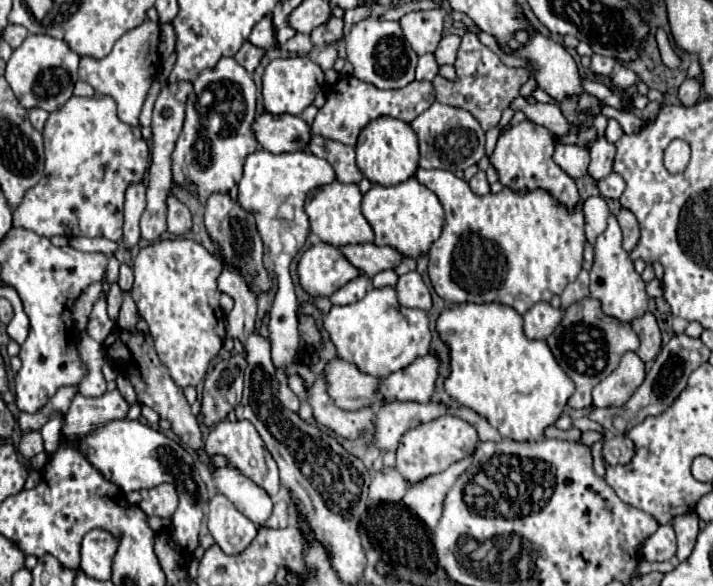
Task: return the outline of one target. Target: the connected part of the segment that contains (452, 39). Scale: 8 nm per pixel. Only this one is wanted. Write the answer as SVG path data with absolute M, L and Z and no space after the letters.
M448 35L440 41L434 57L438 61L438 65L454 65L456 61L456 53L458 53L458 45L460 45L460 37L458 35Z

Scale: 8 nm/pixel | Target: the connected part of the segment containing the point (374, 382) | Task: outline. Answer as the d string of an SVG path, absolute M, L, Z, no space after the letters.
M332 359L326 365L328 393L342 409L362 409L362 407L382 407L386 403L380 387L380 379L362 373L354 363L344 359Z

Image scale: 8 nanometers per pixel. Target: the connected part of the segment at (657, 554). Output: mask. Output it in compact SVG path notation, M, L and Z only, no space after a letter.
M670 523L660 525L658 531L654 535L650 535L648 541L644 541L644 545L640 549L640 555L646 561L670 561L676 555L674 527Z

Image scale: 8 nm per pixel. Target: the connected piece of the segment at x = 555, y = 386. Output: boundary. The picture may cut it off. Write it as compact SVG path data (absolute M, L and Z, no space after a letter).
M456 305L446 309L436 323L440 339L450 347L450 367L452 373L446 379L446 393L456 399L460 405L470 407L478 415L486 417L492 427L498 429L502 437L508 437L518 443L536 441L544 435L544 429L554 425L564 413L568 399L574 393L574 381L556 365L552 351L546 341L530 341L522 331L522 317L508 305Z

